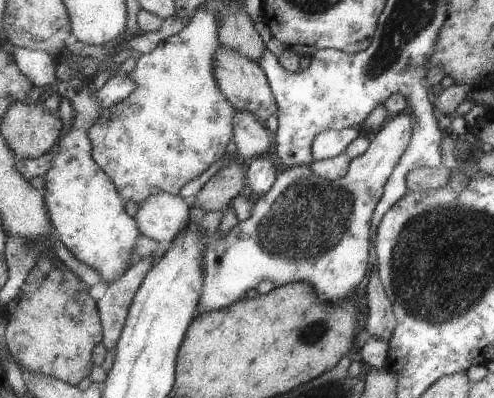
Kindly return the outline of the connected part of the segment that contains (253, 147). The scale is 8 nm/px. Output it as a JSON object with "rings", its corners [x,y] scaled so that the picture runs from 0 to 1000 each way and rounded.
{"rings":[[[480,276],[472,296],[470,347],[476,362],[476,389],[496,402],[512,392],[543,384],[547,337],[534,309],[528,309],[504,281]]]}

